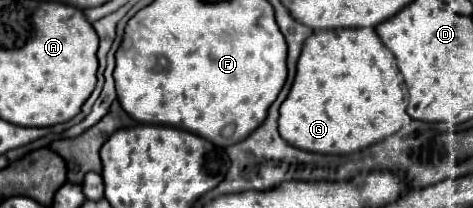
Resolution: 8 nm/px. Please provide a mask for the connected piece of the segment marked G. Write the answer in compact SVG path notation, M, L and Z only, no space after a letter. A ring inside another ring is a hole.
M338 28L314 32L298 58L298 72L288 98L280 106L280 136L300 150L318 154L352 154L398 132L406 118L408 89L394 54L382 46L374 28Z

